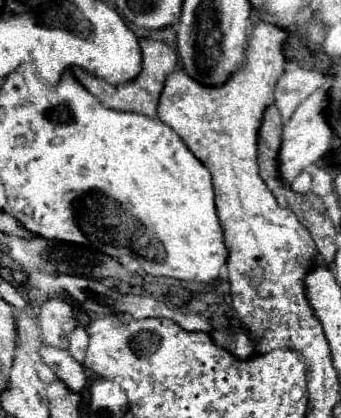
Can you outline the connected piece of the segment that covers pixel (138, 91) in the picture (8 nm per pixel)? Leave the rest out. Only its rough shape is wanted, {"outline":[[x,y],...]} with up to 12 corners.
{"outline":[[140,39],[142,69],[118,85],[72,67],[106,107],[156,115],[164,77],[176,53]]}

